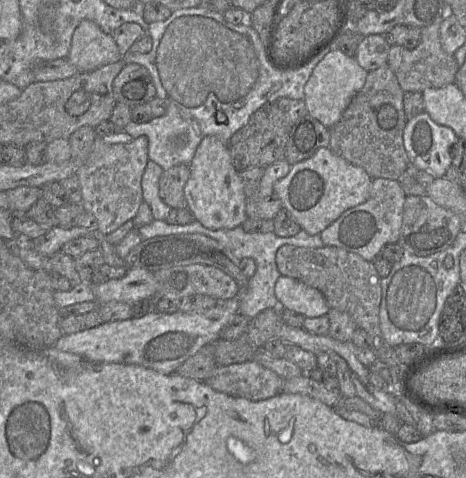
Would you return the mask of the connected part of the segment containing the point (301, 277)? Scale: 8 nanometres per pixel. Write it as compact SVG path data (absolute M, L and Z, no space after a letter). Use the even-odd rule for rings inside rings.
M283 245L276 253L276 265L283 276L294 278L319 290L330 308L347 313L357 325L371 337L377 360L385 363L386 341L381 333L379 312L382 297L381 277L373 262L360 255L336 246L321 248Z

